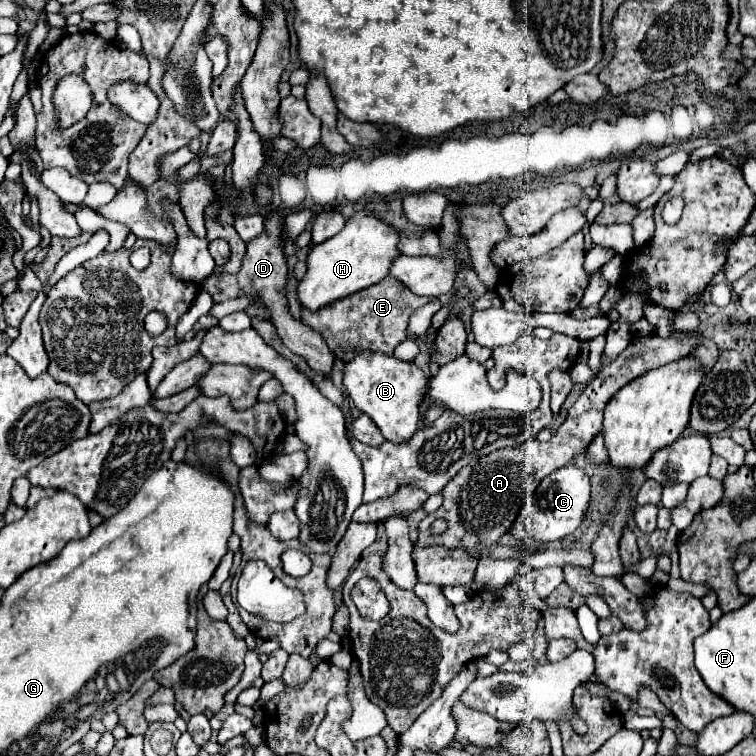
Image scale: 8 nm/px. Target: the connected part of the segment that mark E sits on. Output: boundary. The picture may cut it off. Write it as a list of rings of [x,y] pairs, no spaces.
[[[385,277],[383,281],[361,289],[345,299],[339,299],[315,313],[303,309],[301,321],[313,331],[317,331],[329,345],[331,353],[335,353],[335,357],[341,361],[349,361],[355,349],[373,349],[393,355],[395,347],[407,339],[407,325],[411,313],[429,301],[433,299],[419,297],[405,289],[405,285],[401,285],[399,281],[393,281],[393,277]]]

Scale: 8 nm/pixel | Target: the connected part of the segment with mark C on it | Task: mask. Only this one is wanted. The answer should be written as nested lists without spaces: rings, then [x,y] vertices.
[[[573,465],[557,469],[555,473],[551,473],[541,481],[541,485],[537,487],[537,493],[533,493],[533,499],[523,503],[517,519],[509,529],[509,535],[517,541],[535,539],[541,543],[551,543],[567,537],[583,521],[583,515],[589,505],[589,491],[591,491],[591,483],[583,469]]]

